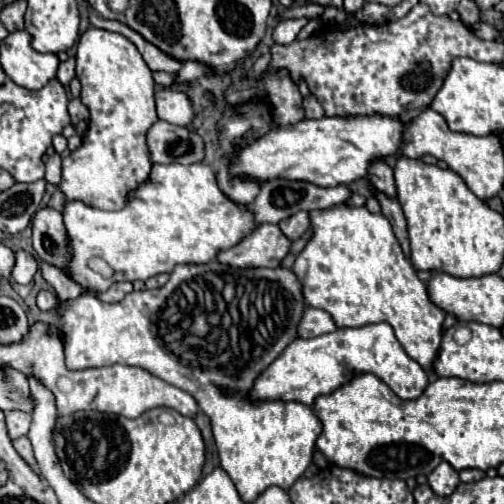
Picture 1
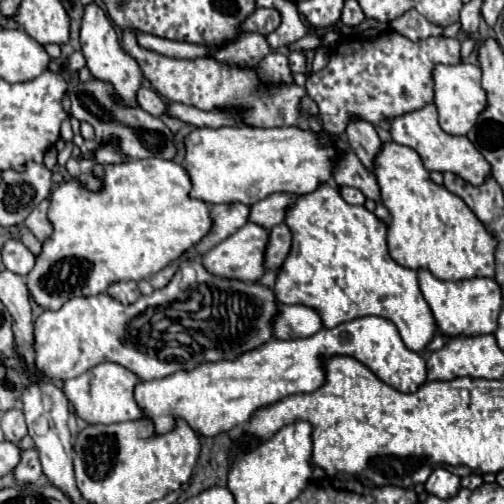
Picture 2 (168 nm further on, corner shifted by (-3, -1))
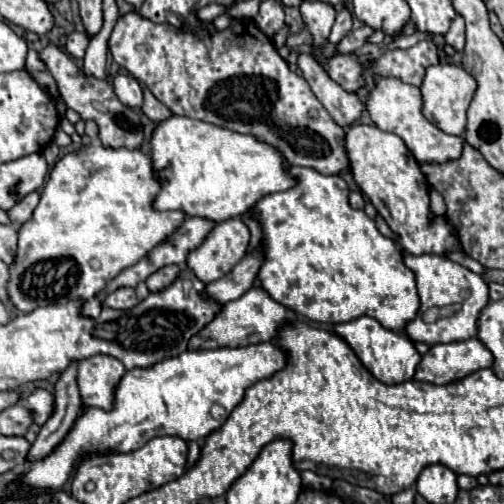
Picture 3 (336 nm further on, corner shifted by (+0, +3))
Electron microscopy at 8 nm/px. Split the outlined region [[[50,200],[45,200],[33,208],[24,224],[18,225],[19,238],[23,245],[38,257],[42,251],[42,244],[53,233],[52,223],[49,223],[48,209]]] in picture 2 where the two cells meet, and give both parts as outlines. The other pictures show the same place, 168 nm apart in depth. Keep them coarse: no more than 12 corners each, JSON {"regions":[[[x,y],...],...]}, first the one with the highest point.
{"regions":[[[50,200],[33,208],[23,224],[42,244],[53,233]],[[25,225],[17,228],[22,244],[35,257],[42,251],[42,243]]]}

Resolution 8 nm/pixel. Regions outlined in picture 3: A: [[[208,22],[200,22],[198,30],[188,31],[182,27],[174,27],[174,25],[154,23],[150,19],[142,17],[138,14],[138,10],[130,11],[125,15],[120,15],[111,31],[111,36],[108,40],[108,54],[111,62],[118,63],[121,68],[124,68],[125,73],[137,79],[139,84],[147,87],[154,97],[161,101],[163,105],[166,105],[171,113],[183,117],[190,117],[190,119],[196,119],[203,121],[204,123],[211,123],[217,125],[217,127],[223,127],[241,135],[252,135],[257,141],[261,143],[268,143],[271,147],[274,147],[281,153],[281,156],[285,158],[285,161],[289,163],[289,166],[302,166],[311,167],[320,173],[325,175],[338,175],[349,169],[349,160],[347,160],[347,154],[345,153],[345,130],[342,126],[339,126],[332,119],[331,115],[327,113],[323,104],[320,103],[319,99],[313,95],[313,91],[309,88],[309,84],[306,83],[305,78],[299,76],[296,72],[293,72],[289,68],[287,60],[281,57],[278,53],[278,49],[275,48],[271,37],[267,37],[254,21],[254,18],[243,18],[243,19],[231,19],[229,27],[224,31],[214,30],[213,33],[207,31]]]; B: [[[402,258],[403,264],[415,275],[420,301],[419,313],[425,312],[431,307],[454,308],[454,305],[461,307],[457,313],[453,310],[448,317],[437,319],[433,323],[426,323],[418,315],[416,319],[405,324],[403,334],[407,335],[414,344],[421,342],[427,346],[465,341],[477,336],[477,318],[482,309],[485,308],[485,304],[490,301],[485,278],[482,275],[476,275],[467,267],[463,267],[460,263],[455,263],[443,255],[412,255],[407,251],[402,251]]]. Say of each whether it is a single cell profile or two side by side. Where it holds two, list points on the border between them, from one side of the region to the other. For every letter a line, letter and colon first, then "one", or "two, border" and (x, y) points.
A: one
B: one

